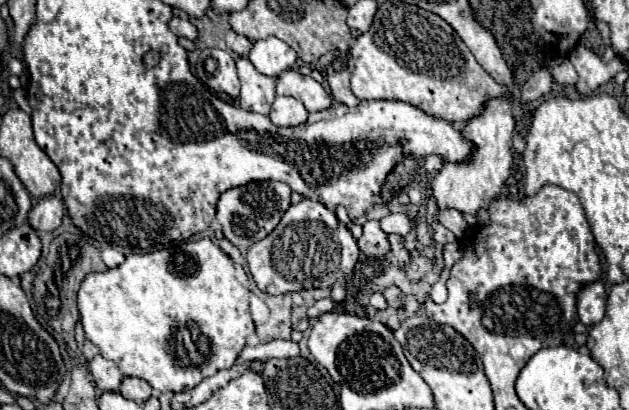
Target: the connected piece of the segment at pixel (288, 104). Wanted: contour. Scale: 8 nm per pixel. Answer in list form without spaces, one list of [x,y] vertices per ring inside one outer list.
[[[276,96],[270,110],[270,120],[276,126],[298,126],[304,124],[304,120],[308,120],[308,112],[304,104],[300,104],[300,100],[288,96]]]

